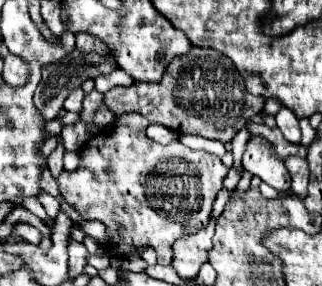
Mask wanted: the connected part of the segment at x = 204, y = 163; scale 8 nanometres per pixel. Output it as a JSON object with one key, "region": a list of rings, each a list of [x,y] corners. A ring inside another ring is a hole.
{"region":[[[124,114],[124,116],[120,116],[120,118],[114,122],[112,132],[92,136],[92,138],[86,142],[84,150],[80,152],[80,166],[78,166],[74,172],[62,172],[62,174],[58,176],[58,190],[60,190],[62,198],[64,198],[64,202],[68,202],[68,204],[82,216],[82,220],[98,220],[98,222],[102,222],[102,224],[106,226],[108,236],[110,236],[110,240],[108,240],[106,246],[110,248],[110,252],[112,252],[116,258],[138,258],[138,256],[142,254],[142,250],[144,250],[146,246],[150,246],[150,248],[154,248],[156,254],[158,254],[158,264],[168,266],[168,264],[172,262],[172,244],[174,244],[178,238],[188,236],[188,234],[192,234],[192,232],[198,232],[200,228],[204,228],[204,226],[208,224],[214,198],[216,198],[216,194],[222,190],[222,182],[224,182],[224,178],[226,178],[226,174],[228,174],[228,168],[220,162],[218,156],[208,154],[208,152],[204,150],[186,148],[180,140],[174,140],[172,144],[168,144],[168,146],[156,144],[154,140],[148,138],[146,135],[148,124],[150,124],[150,122],[141,114]]]}

